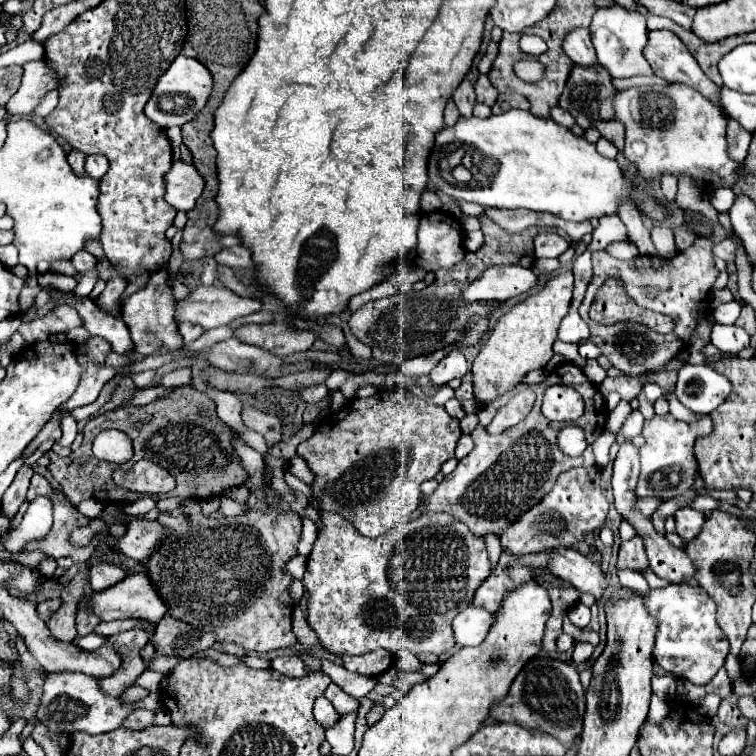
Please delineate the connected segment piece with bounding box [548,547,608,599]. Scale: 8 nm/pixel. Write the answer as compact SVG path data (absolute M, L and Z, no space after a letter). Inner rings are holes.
M566 547L552 549L548 569L566 583L572 583L580 593L594 595L594 599L602 599L608 587L600 563L592 563L588 557Z

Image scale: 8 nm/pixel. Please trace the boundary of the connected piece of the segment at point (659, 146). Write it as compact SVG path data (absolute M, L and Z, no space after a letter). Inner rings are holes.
M674 83L670 87L626 89L626 91L616 93L614 109L616 109L616 119L626 125L624 155L630 163L634 163L638 167L640 177L646 183L660 181L664 171L670 171L676 177L680 173L688 173L702 183L710 183L712 189L730 187L734 181L740 179L740 175L738 175L740 163L730 161L730 157L726 155L726 147L728 147L728 143L726 143L726 127L728 127L726 117L722 115L720 109L716 109L716 105L706 101L706 97L696 93L692 87ZM642 93L662 93L666 97L670 97L674 113L672 113L672 121L668 127L658 129L658 127L646 125L644 121L636 121L632 117L632 111L630 111L632 99L638 99ZM684 167L690 167L690 169L686 171Z

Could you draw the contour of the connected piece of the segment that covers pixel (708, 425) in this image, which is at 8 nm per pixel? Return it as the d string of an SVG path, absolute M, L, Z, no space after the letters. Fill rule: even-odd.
M670 413L668 415L654 415L652 419L644 421L642 437L646 443L640 447L640 481L636 487L638 497L660 497L660 499L672 499L678 497L694 487L694 479L698 473L698 463L694 457L694 443L698 437L706 437L712 433L712 419L710 415L696 415L698 419L692 423L678 421ZM670 473L680 473L680 483L672 485Z

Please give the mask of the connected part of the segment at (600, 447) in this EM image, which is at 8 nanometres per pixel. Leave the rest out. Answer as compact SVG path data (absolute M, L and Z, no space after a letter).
M606 431L606 433L602 433L602 435L596 439L596 443L592 445L598 467L606 467L606 465L608 465L608 451L610 451L610 447L612 447L614 441L616 441L616 435L610 433L610 431Z

